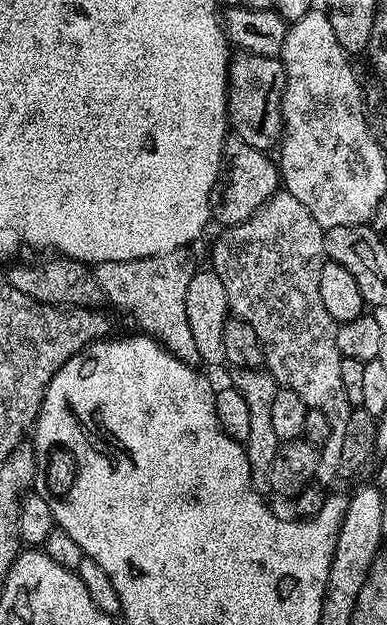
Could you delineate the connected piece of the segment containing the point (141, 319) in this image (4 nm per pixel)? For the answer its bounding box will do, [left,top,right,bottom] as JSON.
[93,248,202,367]

